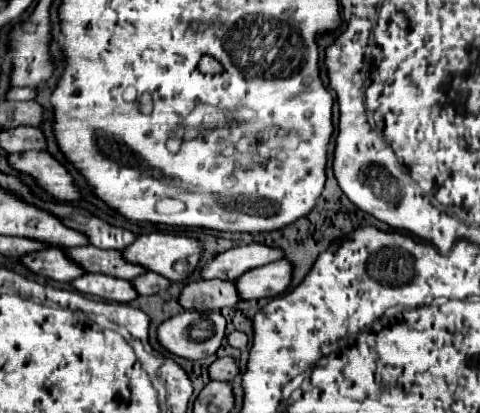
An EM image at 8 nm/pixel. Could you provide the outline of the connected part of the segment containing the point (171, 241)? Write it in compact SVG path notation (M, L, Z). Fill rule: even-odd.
M170 232L144 234L124 250L124 256L128 256L128 260L132 260L134 264L144 264L150 272L162 274L172 282L186 280L196 270L202 254L204 248L200 240ZM178 260L188 262L188 268L184 272L178 272L174 268Z

